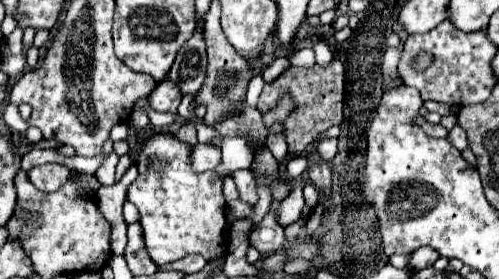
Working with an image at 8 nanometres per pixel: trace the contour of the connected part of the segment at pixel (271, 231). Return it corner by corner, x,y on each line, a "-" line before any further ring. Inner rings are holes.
272,201
266,217
250,233
250,245
258,249
262,255
276,253
284,245
284,229
276,219
278,207
280,207
280,201

